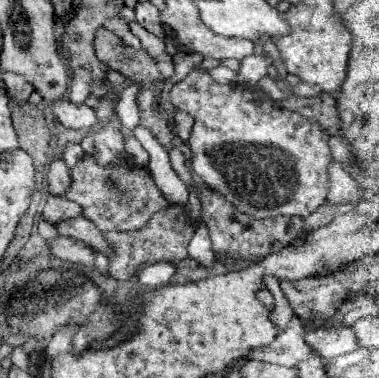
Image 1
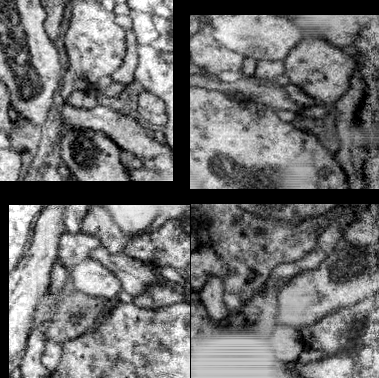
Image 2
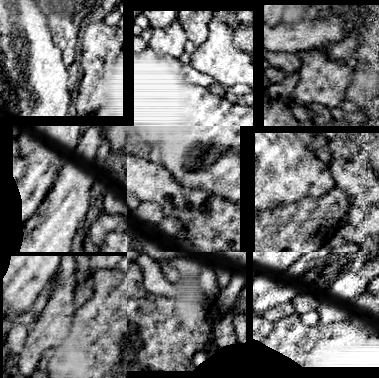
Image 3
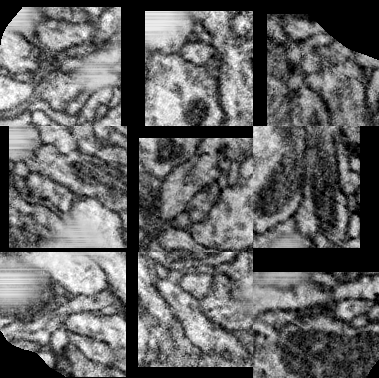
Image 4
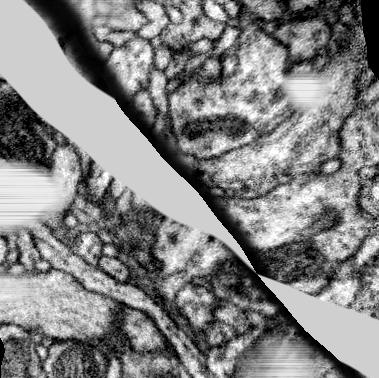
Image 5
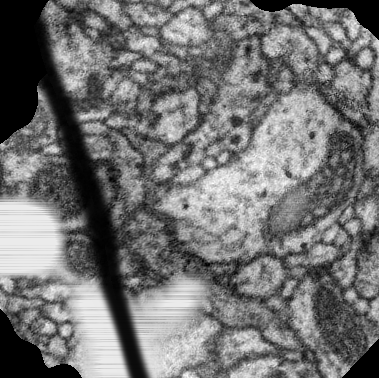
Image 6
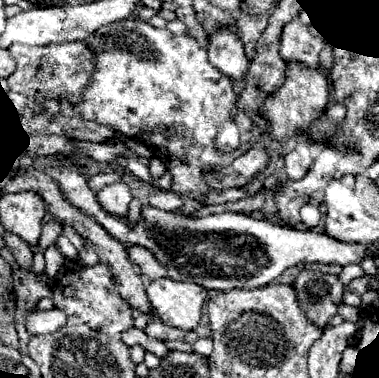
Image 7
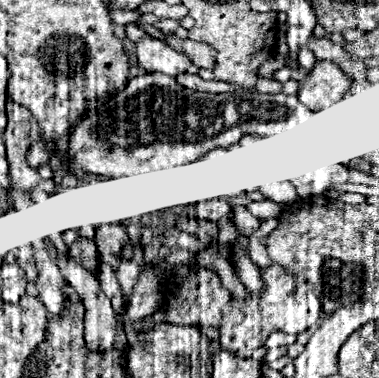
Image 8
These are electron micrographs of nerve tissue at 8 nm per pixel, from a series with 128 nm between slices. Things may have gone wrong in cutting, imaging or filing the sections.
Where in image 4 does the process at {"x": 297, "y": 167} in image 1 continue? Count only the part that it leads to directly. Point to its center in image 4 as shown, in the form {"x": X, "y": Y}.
{"x": 182, "y": 110}

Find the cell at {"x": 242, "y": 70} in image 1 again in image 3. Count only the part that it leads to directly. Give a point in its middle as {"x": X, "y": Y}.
{"x": 289, "y": 63}

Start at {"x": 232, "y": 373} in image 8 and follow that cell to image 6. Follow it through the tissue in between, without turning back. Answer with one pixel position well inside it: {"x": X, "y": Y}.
{"x": 264, "y": 277}

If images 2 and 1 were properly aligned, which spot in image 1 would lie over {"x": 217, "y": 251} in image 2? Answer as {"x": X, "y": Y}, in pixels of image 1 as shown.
{"x": 216, "y": 236}

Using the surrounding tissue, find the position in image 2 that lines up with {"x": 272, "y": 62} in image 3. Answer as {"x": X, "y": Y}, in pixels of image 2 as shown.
{"x": 268, "y": 60}

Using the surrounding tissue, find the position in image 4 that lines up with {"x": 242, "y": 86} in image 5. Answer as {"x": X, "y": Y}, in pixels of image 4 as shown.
{"x": 169, "y": 84}

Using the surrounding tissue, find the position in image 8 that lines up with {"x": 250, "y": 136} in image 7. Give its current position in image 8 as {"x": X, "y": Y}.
{"x": 164, "y": 287}

